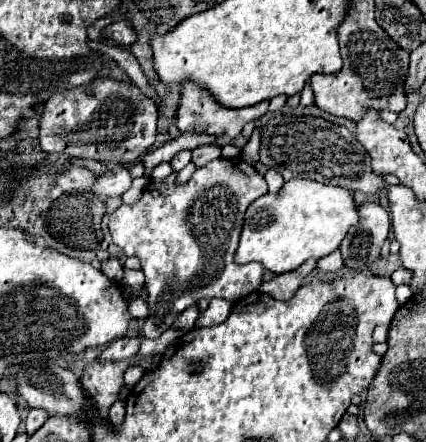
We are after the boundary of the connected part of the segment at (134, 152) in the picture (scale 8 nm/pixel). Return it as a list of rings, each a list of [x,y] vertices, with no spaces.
[[[97,77],[81,89],[55,93],[45,101],[39,117],[39,143],[43,151],[57,151],[69,157],[97,161],[135,163],[155,143],[157,107],[135,85]]]

